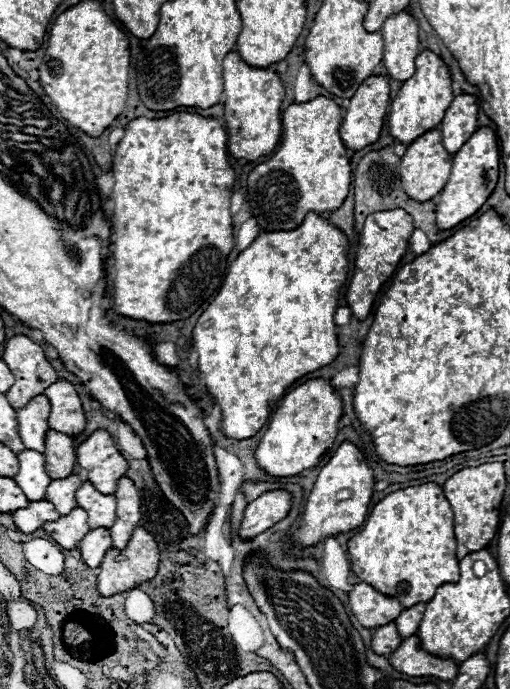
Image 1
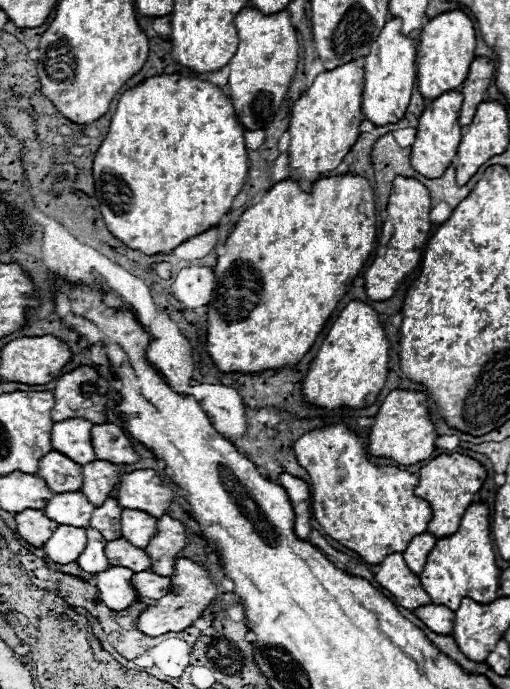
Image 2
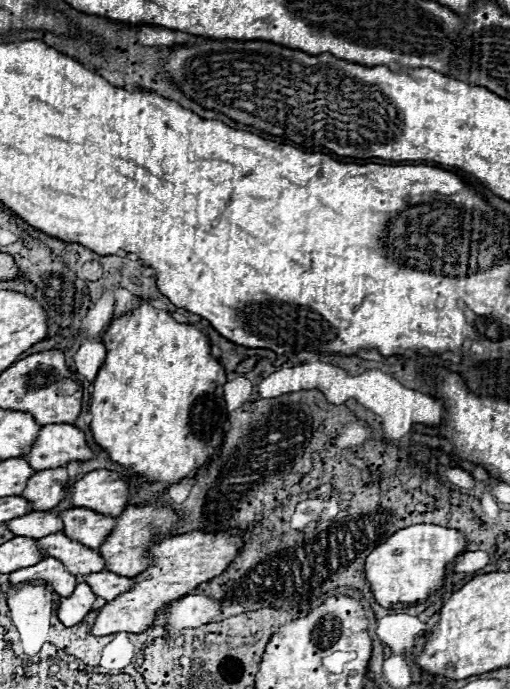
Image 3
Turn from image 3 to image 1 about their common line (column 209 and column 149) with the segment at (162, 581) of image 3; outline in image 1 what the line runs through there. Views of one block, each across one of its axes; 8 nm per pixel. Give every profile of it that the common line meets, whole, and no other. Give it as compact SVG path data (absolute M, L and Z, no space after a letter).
M138 526L136 532L132 534L132 540L128 542L128 548L124 548L124 550L112 548L104 556L104 562L98 566L98 592L100 592L100 596L108 598L114 594L122 594L126 590L138 588L142 582L148 582L156 576L158 564L160 564L160 548L156 544L154 536Z

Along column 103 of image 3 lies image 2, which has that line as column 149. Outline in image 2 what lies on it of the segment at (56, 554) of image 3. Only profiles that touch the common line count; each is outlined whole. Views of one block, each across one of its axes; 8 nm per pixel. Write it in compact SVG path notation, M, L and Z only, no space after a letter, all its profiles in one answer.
M124 538L112 540L106 546L106 556L108 556L112 566L130 568L132 572L142 572L142 570L152 568L152 560L148 558L148 554L142 548L136 548L134 544L128 544L128 540L124 540Z

